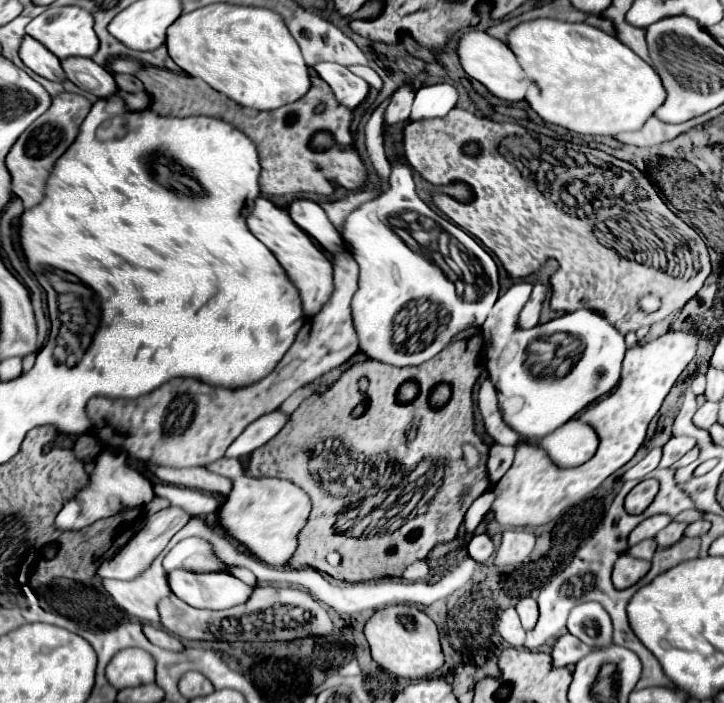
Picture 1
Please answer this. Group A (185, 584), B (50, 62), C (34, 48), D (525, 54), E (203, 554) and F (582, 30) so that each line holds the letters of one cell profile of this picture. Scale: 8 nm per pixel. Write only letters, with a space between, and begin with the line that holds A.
A
B C
D F
E

